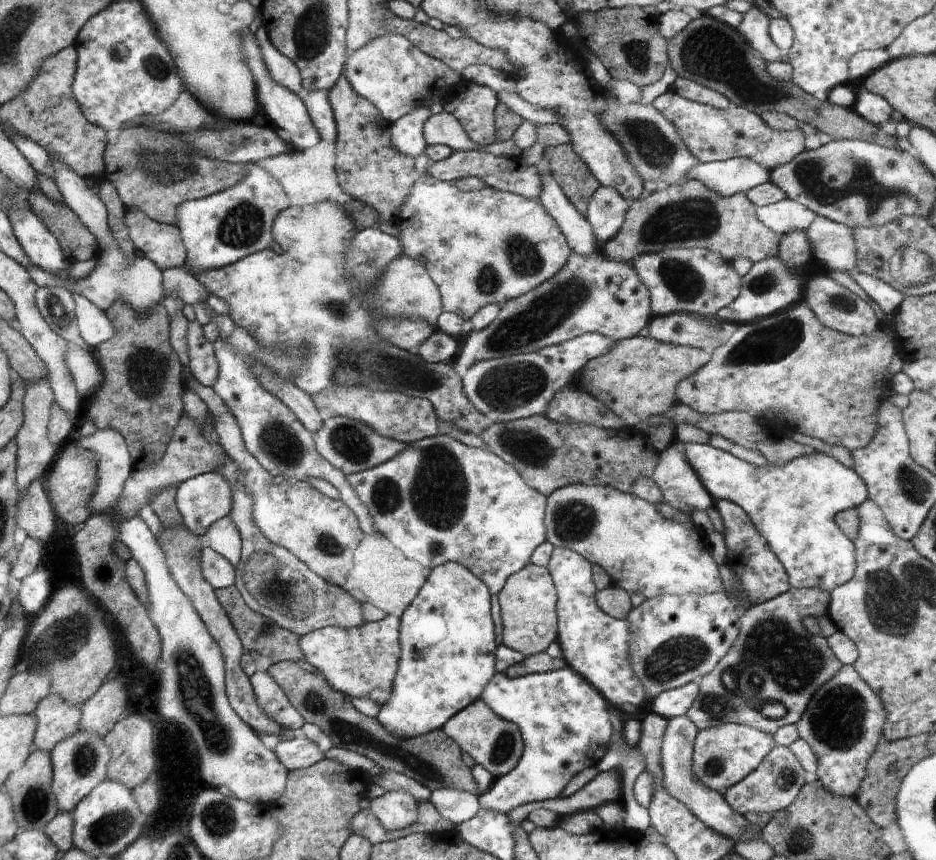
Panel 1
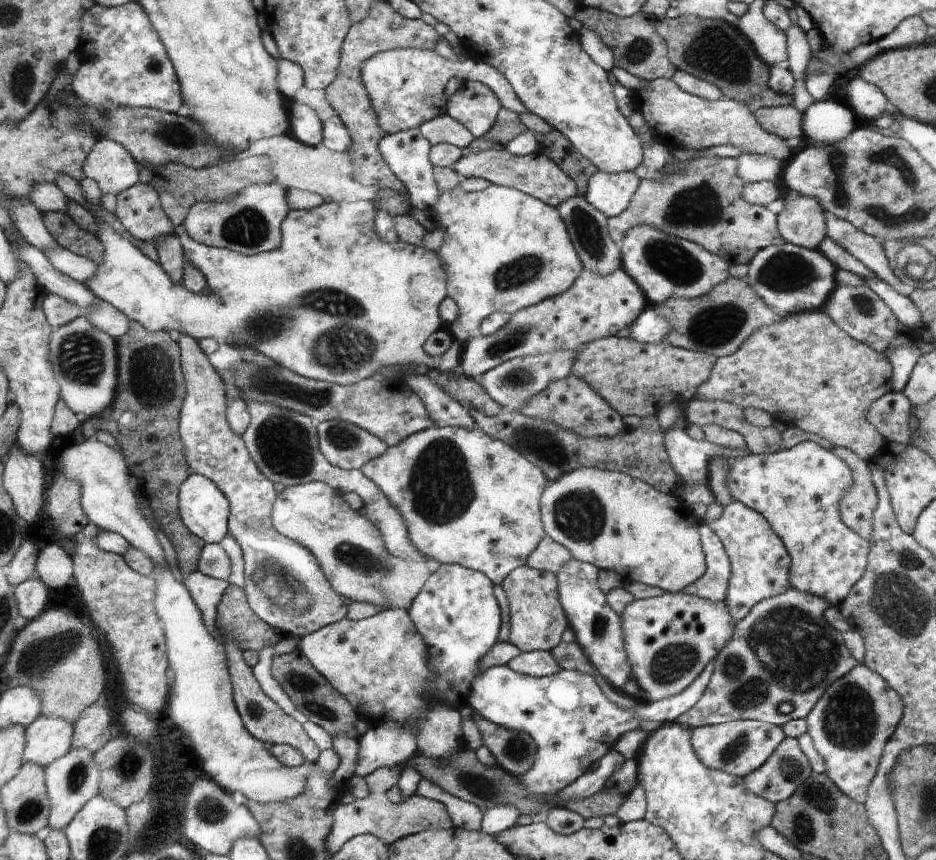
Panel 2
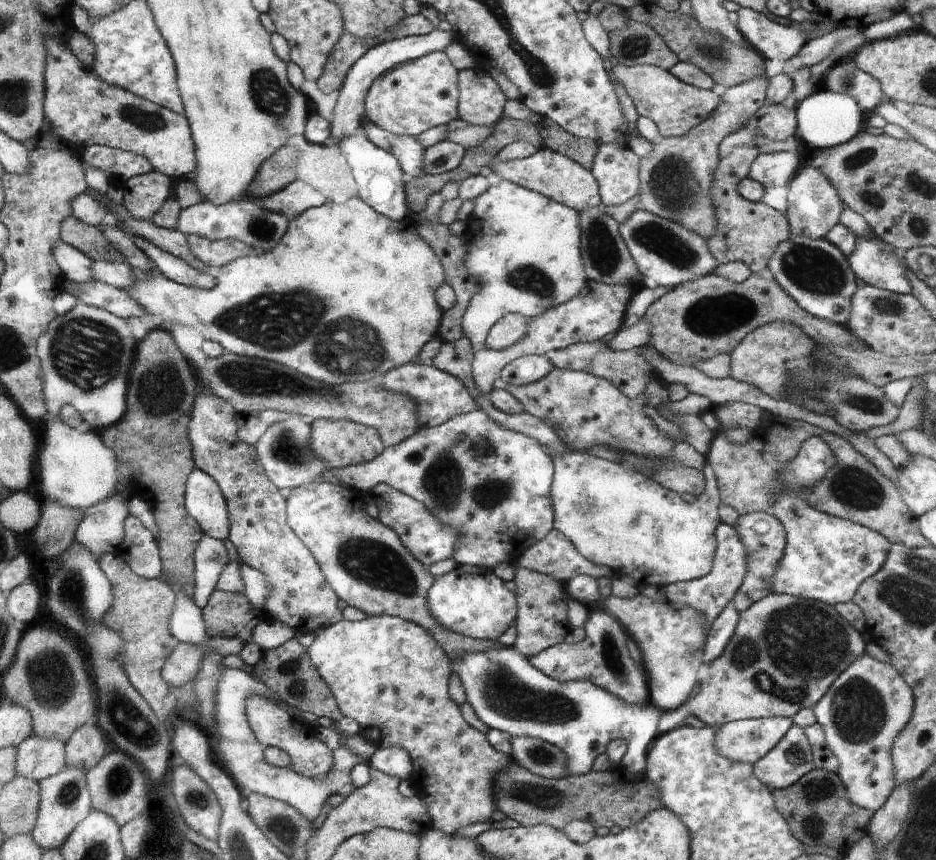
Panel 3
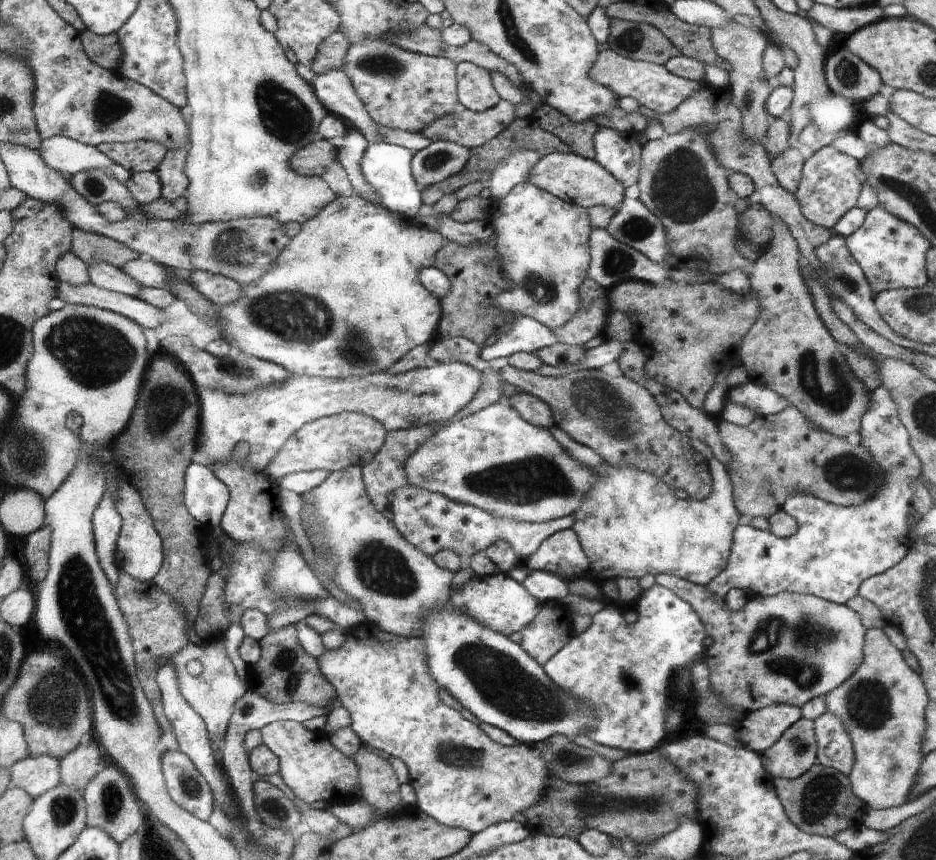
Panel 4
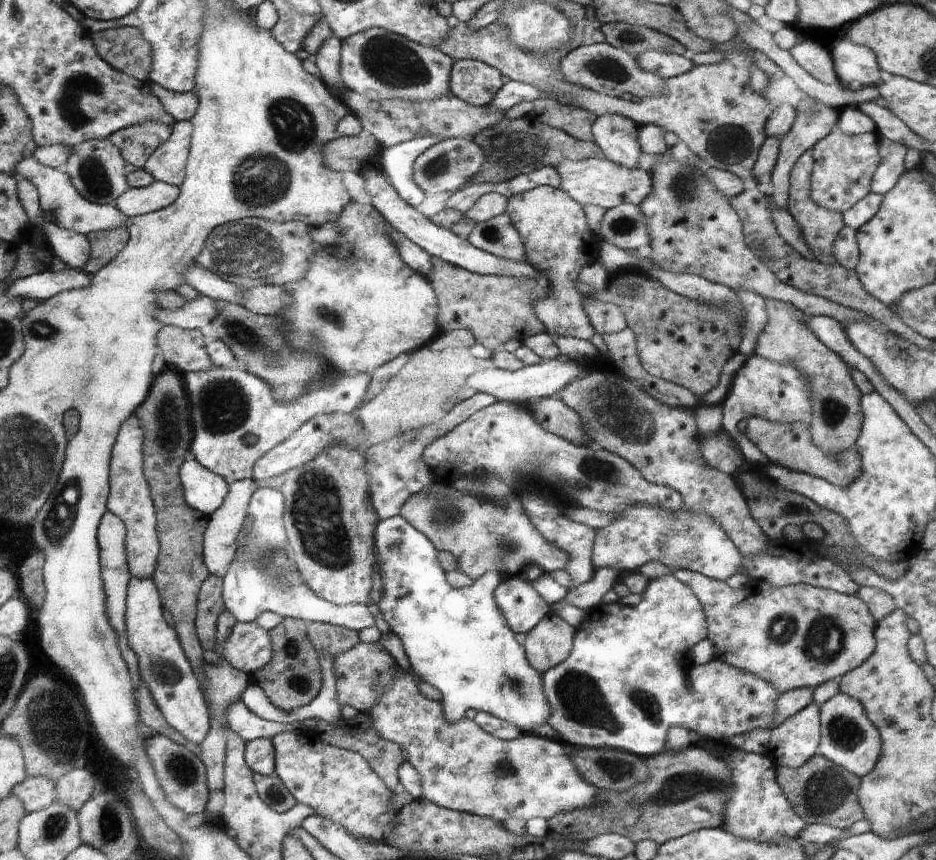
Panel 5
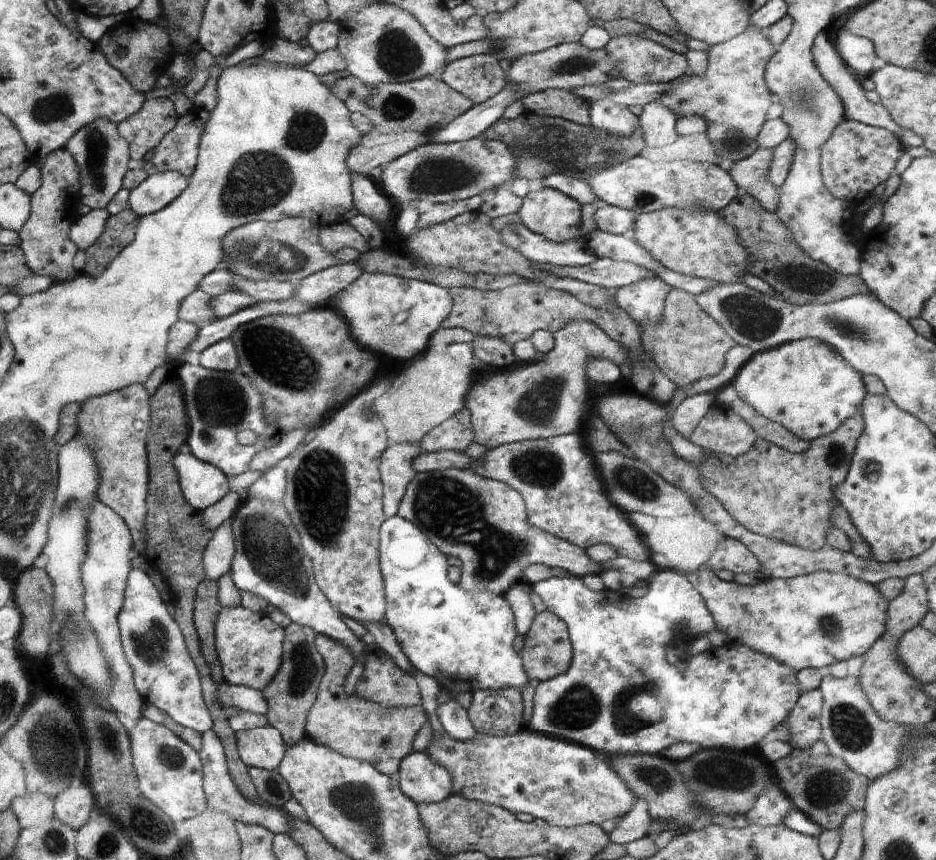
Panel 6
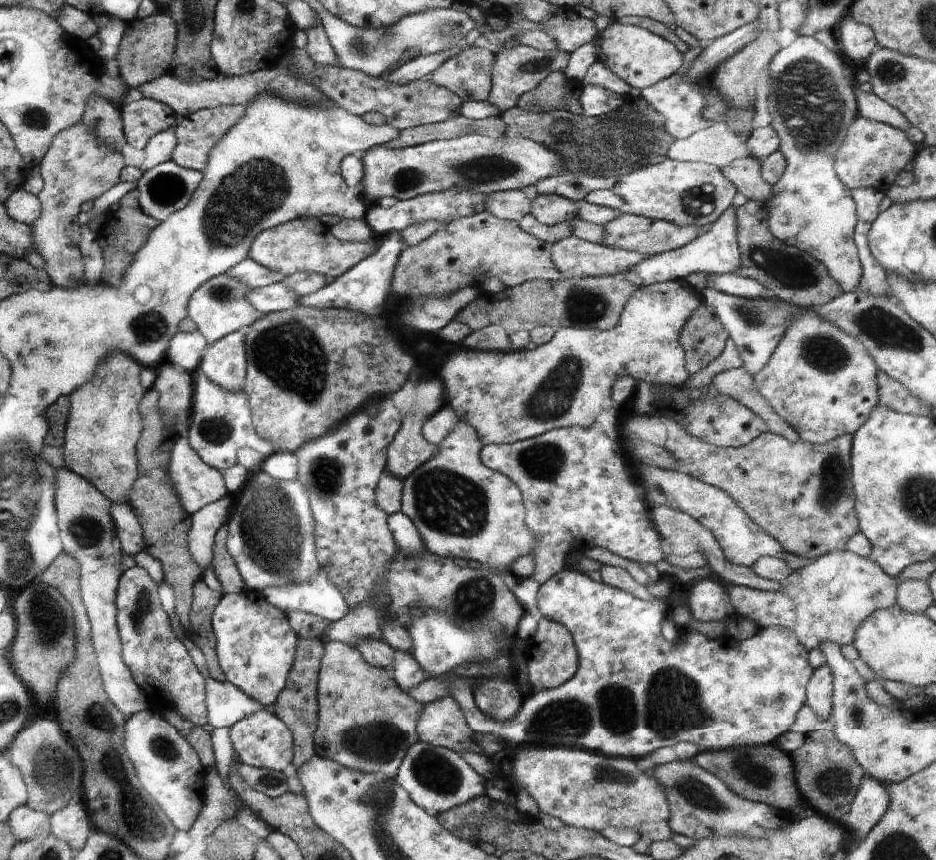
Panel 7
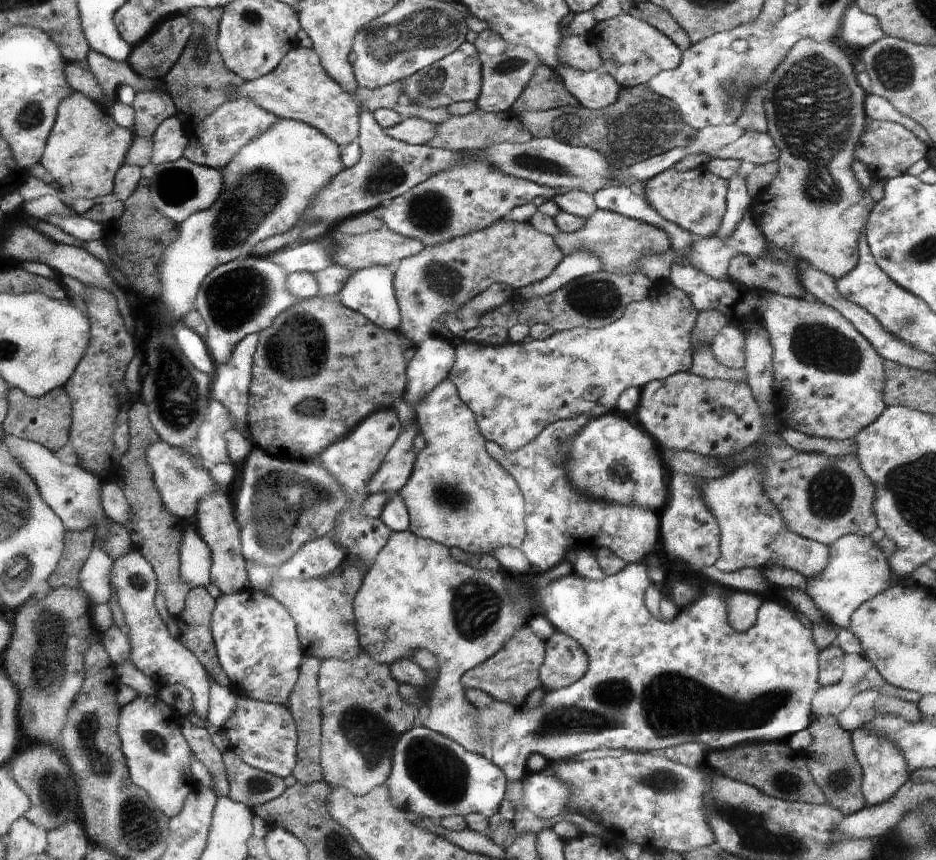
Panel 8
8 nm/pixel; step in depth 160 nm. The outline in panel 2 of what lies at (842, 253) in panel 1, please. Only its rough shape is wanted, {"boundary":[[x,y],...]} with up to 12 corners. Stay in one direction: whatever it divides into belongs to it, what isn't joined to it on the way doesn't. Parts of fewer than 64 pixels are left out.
{"boundary":[[826,213],[828,238],[838,242],[898,293],[913,286],[894,274],[880,239]]}

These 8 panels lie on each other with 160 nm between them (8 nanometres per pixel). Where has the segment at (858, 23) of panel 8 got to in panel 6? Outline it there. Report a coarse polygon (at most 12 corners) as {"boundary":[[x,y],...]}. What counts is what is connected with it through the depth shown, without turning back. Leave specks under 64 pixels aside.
{"boundary":[[847,28],[835,46],[858,74],[870,74],[878,62],[872,42]]}

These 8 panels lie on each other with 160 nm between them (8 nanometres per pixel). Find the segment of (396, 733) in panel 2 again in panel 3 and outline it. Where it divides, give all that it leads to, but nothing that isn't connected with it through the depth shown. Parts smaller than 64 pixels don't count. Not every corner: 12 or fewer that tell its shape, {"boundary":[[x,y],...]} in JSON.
{"boundary":[[377,748],[369,768],[412,780],[410,756],[402,748]]}

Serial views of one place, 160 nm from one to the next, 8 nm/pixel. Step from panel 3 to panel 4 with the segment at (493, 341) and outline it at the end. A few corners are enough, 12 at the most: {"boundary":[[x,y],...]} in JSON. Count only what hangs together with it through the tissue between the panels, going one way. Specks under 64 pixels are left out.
{"boundary":[[514,314],[507,333],[484,346],[482,358],[560,343],[552,329]]}

